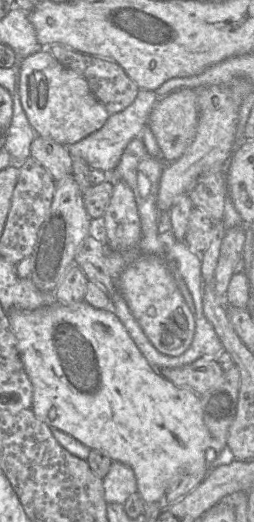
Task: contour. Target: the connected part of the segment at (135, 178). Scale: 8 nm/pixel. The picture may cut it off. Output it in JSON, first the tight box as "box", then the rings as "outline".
{"box":[108,137,166,203],"outline":[[[140,137],[126,146],[116,168],[109,173],[108,180],[125,182],[134,192],[136,203],[141,198],[158,193],[162,172],[166,162],[151,156]]]}

